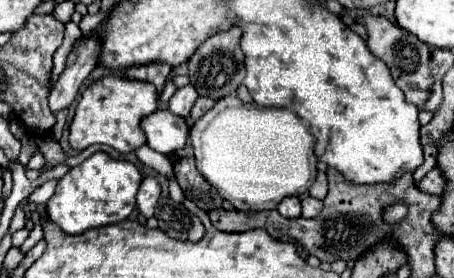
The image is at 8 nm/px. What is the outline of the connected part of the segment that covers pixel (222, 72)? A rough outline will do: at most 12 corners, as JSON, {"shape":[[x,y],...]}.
{"shape":[[241,28],[219,32],[191,56],[199,96],[225,98],[243,84]]}

